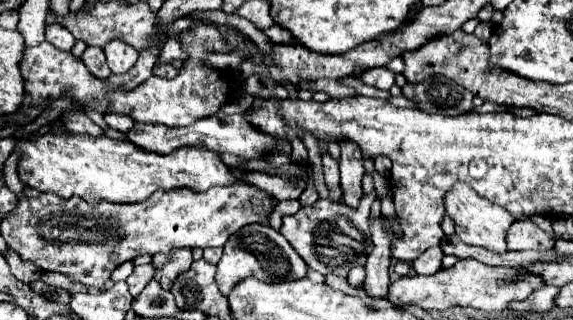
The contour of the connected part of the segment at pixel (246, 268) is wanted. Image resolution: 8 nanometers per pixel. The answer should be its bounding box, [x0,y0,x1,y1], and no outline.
[217,224,307,294]

